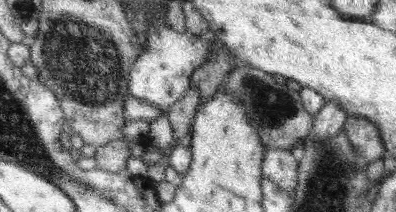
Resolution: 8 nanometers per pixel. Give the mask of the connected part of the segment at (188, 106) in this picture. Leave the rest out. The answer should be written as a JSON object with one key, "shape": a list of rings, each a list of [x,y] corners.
{"shape":[[[191,88],[169,110],[165,111],[173,130],[173,145],[179,144],[191,130],[196,109],[200,104],[199,98],[199,89]]]}

